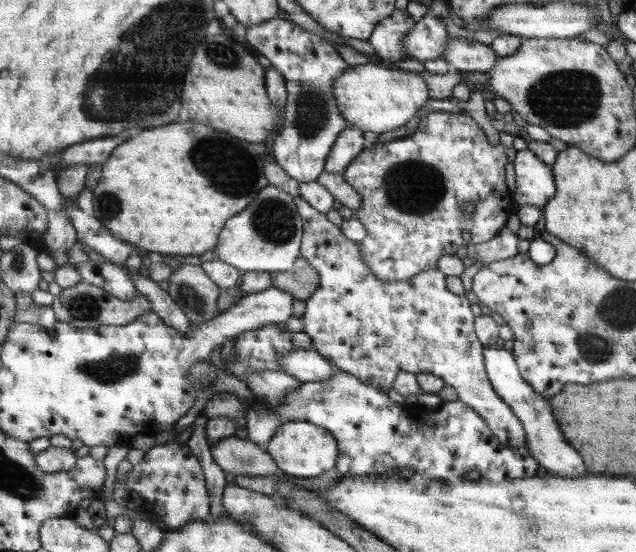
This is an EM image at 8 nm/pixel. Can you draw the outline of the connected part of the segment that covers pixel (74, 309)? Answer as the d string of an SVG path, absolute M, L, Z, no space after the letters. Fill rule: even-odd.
M86 283L78 284L70 289L64 289L59 297L54 298L53 307L56 309L59 321L68 322L68 324L81 329L96 328L102 325L127 326L128 323L139 316L152 312L150 300L140 293L131 301L123 301L96 286Z

